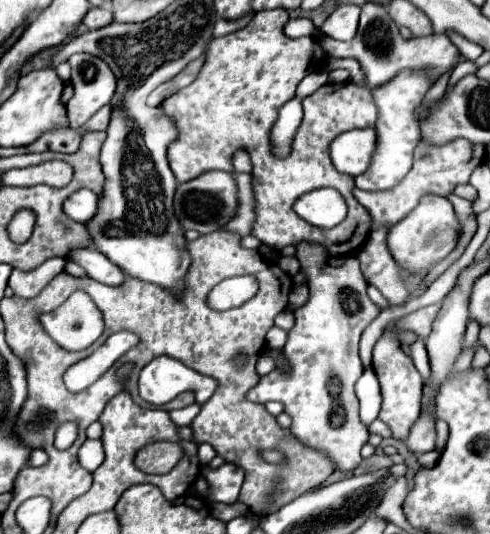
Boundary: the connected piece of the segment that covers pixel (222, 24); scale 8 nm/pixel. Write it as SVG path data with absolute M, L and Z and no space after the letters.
M244 16L242 20L234 20L234 22L230 22L230 20L218 20L214 30L212 30L212 38L220 38L220 36L226 36L226 34L238 30L238 28L244 28L250 22L250 18L252 16Z

